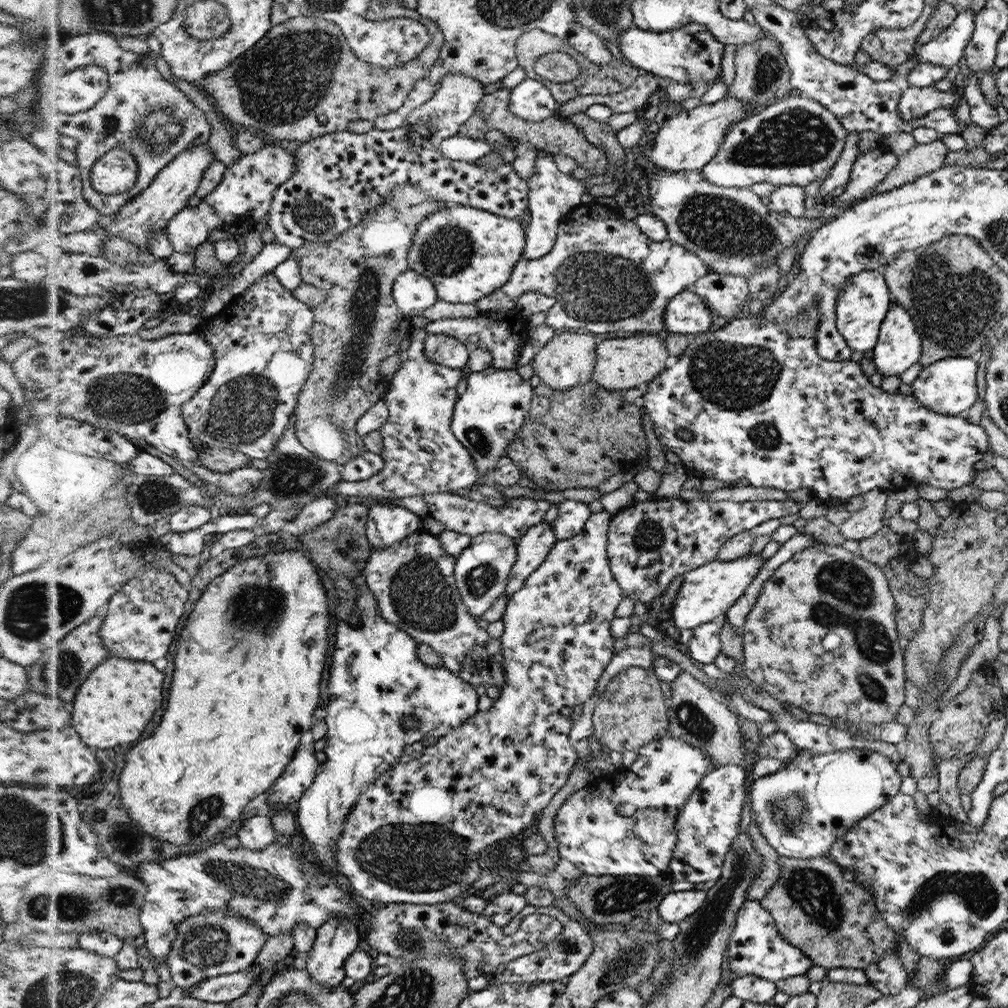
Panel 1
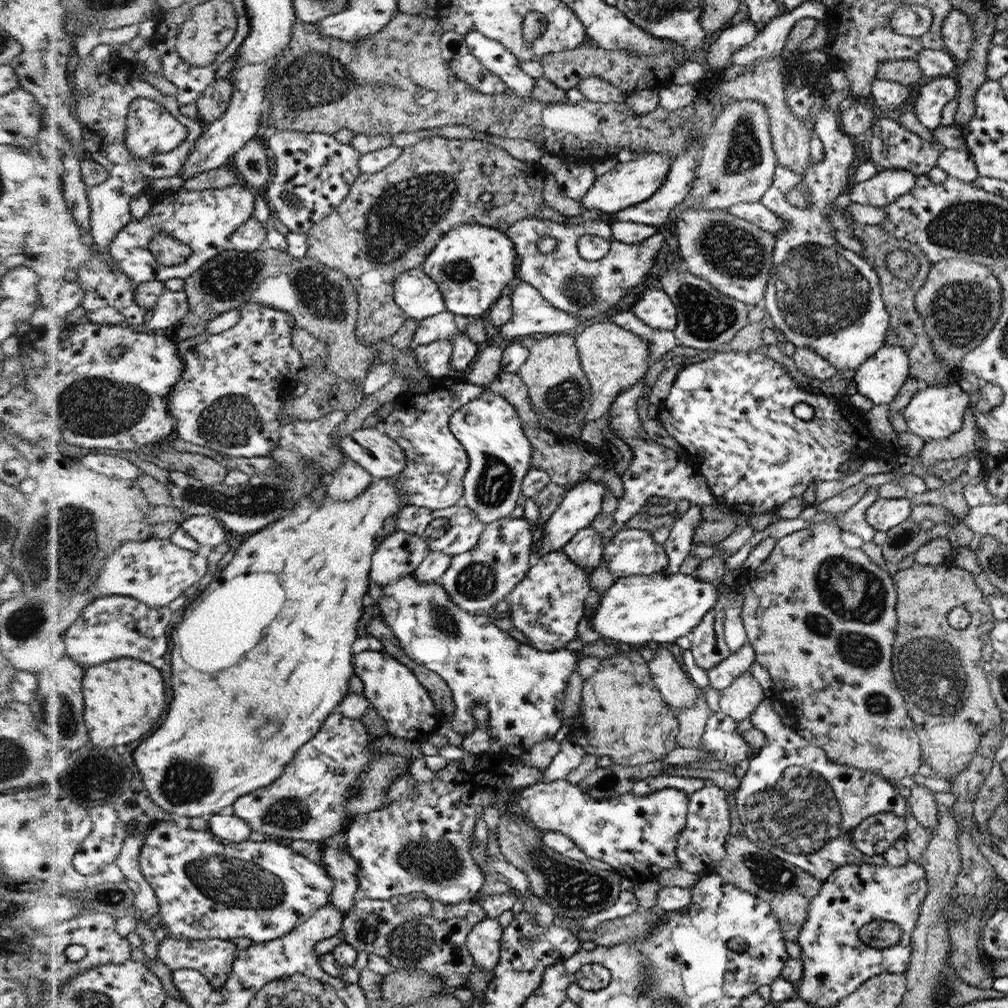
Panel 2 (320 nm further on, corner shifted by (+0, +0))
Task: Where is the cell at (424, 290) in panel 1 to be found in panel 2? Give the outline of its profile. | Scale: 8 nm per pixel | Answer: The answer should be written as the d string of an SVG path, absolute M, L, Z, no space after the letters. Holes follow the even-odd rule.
M420 267L400 273L394 287L395 302L410 318L421 321L446 310L439 285Z

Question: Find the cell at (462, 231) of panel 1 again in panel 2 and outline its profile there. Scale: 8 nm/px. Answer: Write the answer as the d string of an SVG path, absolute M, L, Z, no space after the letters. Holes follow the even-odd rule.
M461 224L444 233L420 268L439 285L448 312L479 317L495 304L502 290L516 276L518 252L504 231L479 224Z

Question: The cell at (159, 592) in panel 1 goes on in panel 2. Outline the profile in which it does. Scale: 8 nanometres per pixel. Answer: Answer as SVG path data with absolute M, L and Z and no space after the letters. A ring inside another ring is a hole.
M106 595L98 597L82 613L79 620L72 625L71 630L68 630L64 642L67 647L66 656L71 656L86 668L122 657L140 658L140 660L146 660L146 662L156 662L158 658L164 658L170 652L168 628L172 626L172 620L174 620L174 610L171 610L168 606L154 608L132 596Z

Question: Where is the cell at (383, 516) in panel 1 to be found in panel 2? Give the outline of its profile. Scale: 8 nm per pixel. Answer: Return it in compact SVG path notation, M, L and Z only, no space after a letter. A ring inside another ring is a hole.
M397 529L373 553L370 579L382 587L413 574L430 553L419 535Z

